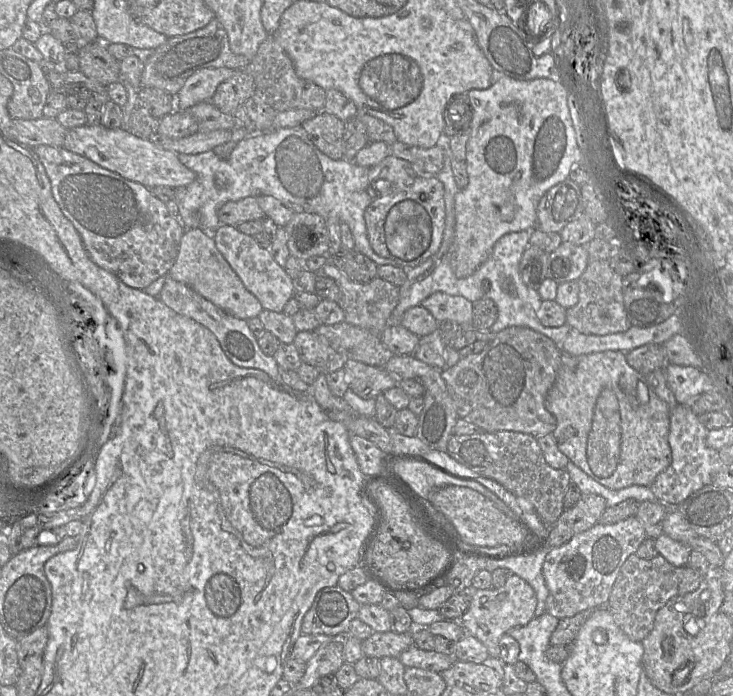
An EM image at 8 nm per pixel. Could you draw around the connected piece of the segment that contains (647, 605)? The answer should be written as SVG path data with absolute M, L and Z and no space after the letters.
M632 554L621 567L606 608L630 639L641 642L651 632L657 612L672 598L697 590L702 578L698 571L688 566L675 567L661 555L646 560Z

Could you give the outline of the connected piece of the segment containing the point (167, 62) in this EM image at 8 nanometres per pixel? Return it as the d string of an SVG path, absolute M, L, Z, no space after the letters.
M217 18L204 28L192 33L170 37L154 49L154 53L143 63L144 70L141 75L140 88L152 87L161 89L174 97L183 87L186 80L199 70L205 68L249 68L250 61L232 52L226 30Z

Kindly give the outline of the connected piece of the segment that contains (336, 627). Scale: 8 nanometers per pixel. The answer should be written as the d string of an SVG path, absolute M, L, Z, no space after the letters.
M339 585L323 588L304 616L301 632L346 636L350 622L358 617L360 606L352 594Z

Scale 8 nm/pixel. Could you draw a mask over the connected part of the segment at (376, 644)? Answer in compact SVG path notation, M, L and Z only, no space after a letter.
M413 631L405 633L373 632L362 642L362 651L365 656L375 657L379 660L383 657L397 657L414 644Z

